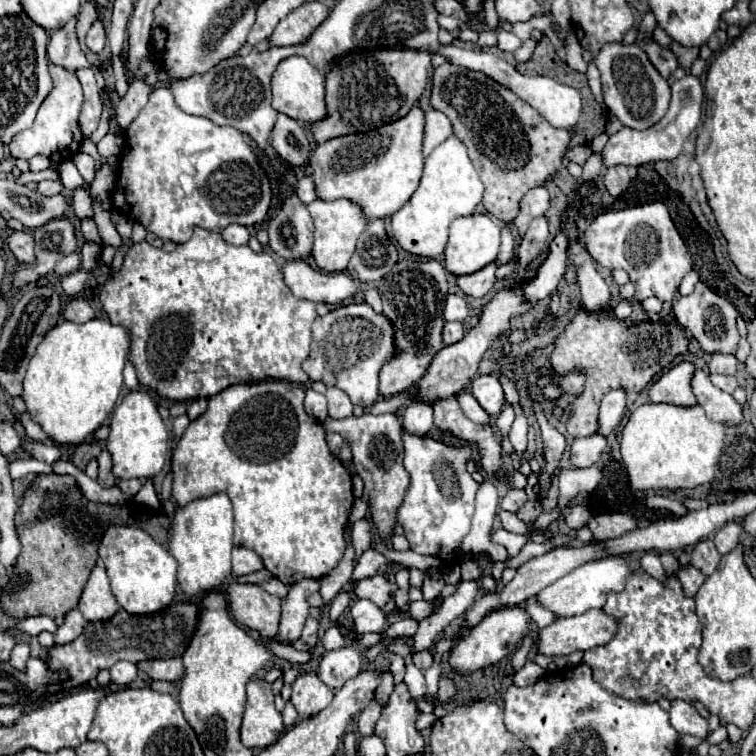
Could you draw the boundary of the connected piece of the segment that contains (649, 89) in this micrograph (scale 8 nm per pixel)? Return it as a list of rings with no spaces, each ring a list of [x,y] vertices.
[[[607,43],[597,55],[597,67],[601,71],[603,101],[611,115],[615,115],[625,127],[645,131],[659,123],[659,119],[667,113],[671,99],[669,83],[657,73],[645,51],[641,51],[637,45]]]

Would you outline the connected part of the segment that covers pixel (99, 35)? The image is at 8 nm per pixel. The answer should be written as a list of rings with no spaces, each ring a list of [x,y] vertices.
[[[97,19],[93,25],[91,25],[91,29],[89,29],[89,33],[87,33],[87,37],[85,37],[85,45],[87,45],[87,49],[91,49],[93,53],[101,53],[103,51],[103,47],[105,47],[105,25],[103,25],[103,21],[101,19]]]

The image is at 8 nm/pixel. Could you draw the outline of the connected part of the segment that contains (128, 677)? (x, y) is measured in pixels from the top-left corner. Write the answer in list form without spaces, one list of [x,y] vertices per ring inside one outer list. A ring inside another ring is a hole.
[[[117,661],[111,669],[111,681],[109,681],[109,693],[115,693],[123,687],[129,687],[137,679],[137,667],[131,661]]]

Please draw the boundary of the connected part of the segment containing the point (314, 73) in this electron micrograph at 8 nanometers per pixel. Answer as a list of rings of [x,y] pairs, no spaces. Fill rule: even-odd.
[[[293,55],[283,59],[271,79],[271,87],[273,87],[273,107],[279,113],[285,113],[293,119],[301,119],[307,123],[315,123],[317,119],[323,119],[327,115],[327,107],[325,107],[325,77],[301,55]]]

